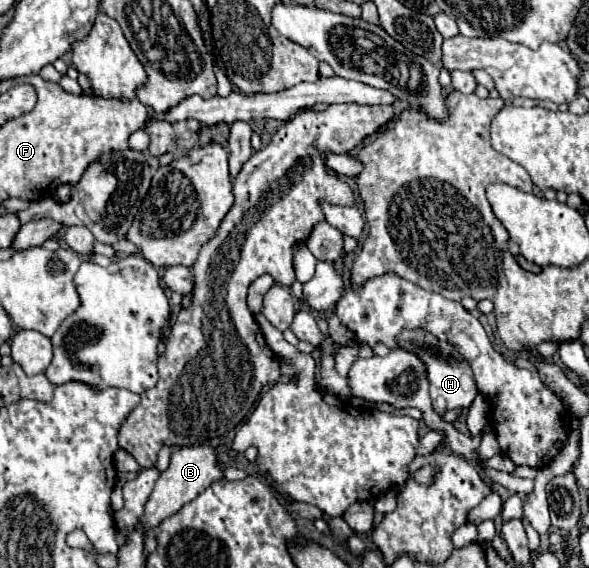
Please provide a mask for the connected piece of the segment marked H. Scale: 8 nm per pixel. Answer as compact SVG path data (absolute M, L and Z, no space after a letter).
M402 329L398 333L396 341L398 341L400 349L406 349L406 351L418 355L420 361L426 365L426 377L428 377L428 385L430 385L432 405L440 415L450 409L456 409L456 407L462 407L462 409L470 407L478 389L476 389L470 365L464 359L458 359L462 355L456 351L454 345L436 339L434 335L430 335L424 329Z

